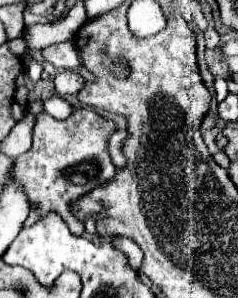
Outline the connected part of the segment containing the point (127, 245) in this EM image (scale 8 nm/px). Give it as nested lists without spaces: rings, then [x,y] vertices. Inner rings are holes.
[[[116,237],[116,239],[112,239],[112,243],[114,243],[116,249],[120,249],[126,255],[126,259],[128,259],[134,271],[140,271],[140,263],[144,259],[140,247],[132,239],[128,239],[128,237]]]

